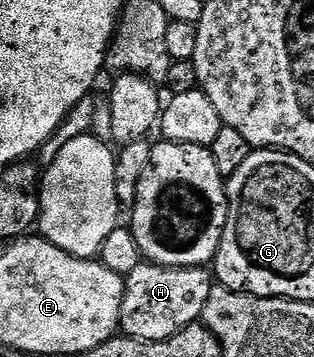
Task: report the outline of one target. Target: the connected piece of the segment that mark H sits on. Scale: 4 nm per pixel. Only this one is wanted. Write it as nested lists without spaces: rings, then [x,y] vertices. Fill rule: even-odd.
[[[140,262],[139,267],[126,275],[123,284],[119,314],[122,334],[141,341],[165,341],[165,337],[173,337],[202,316],[212,286],[210,270],[201,267],[157,267],[153,263]]]

